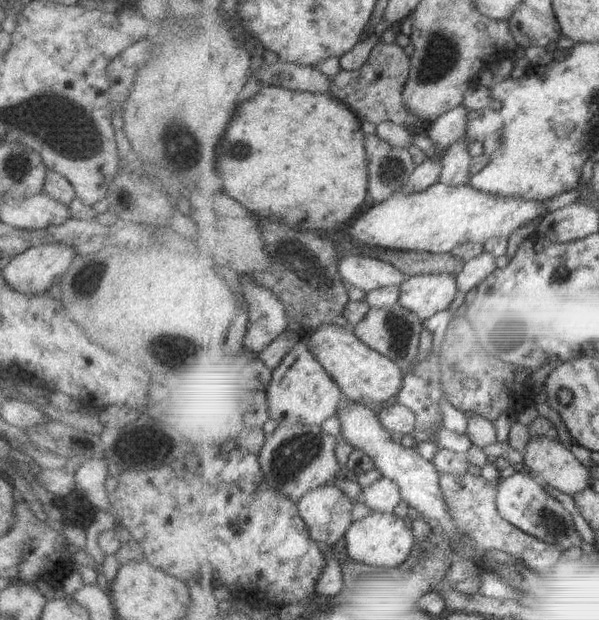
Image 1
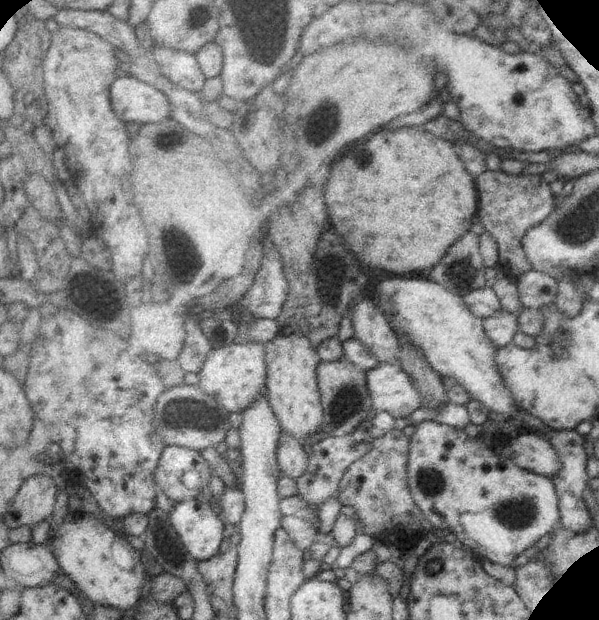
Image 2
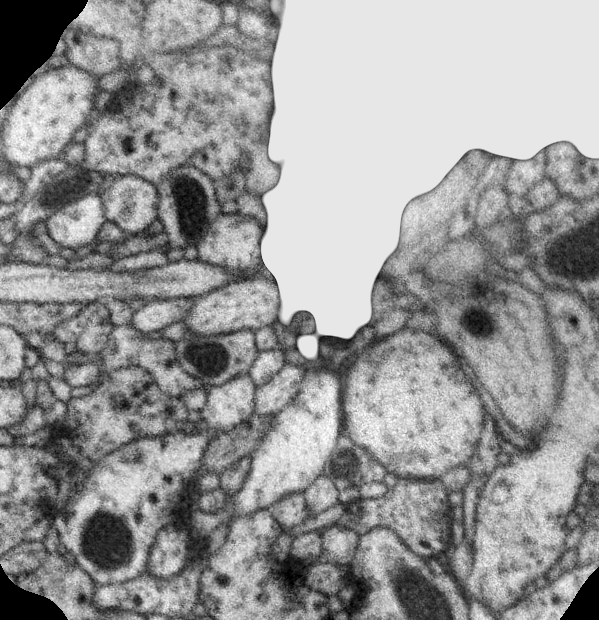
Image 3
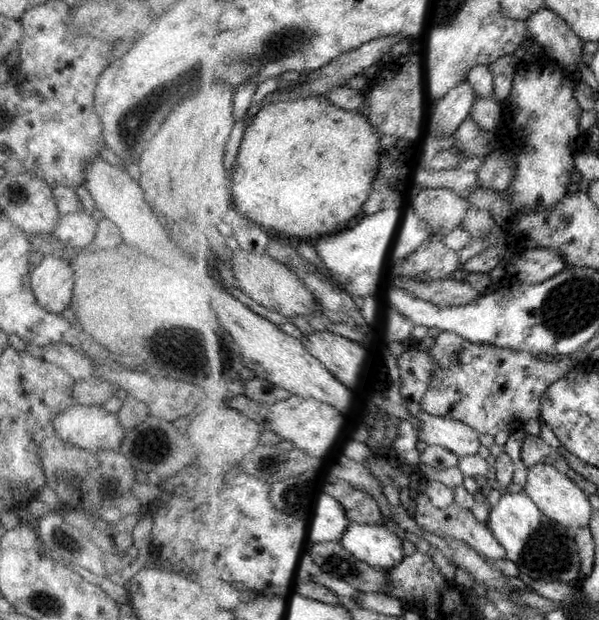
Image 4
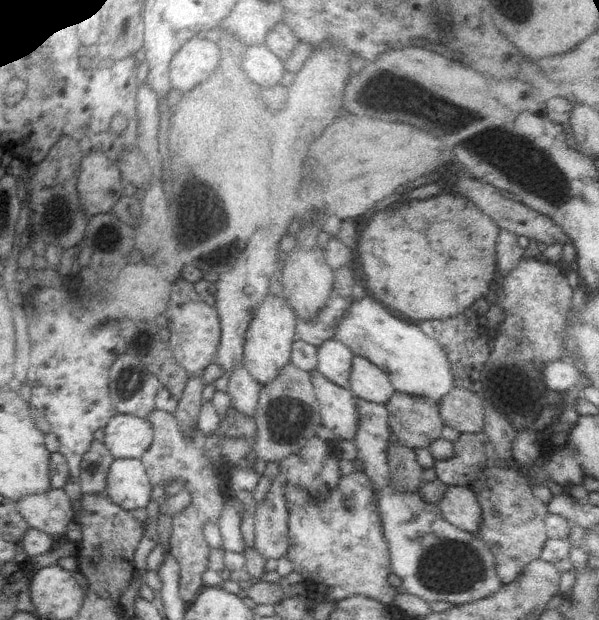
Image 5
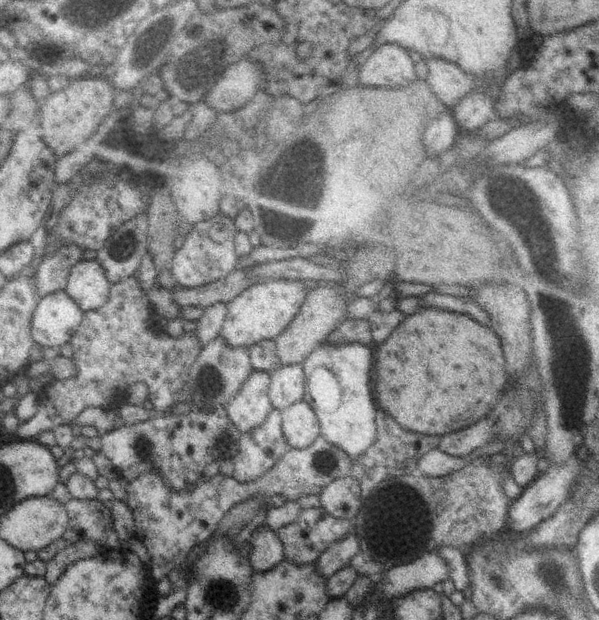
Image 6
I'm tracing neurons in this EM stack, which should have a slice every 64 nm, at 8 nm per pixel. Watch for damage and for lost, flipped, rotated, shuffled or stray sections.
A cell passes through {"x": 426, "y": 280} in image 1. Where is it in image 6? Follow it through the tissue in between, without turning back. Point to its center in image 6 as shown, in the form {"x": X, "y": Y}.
{"x": 247, "y": 411}

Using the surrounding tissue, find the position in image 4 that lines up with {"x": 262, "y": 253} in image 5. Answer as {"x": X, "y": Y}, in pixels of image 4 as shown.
{"x": 238, "y": 315}

